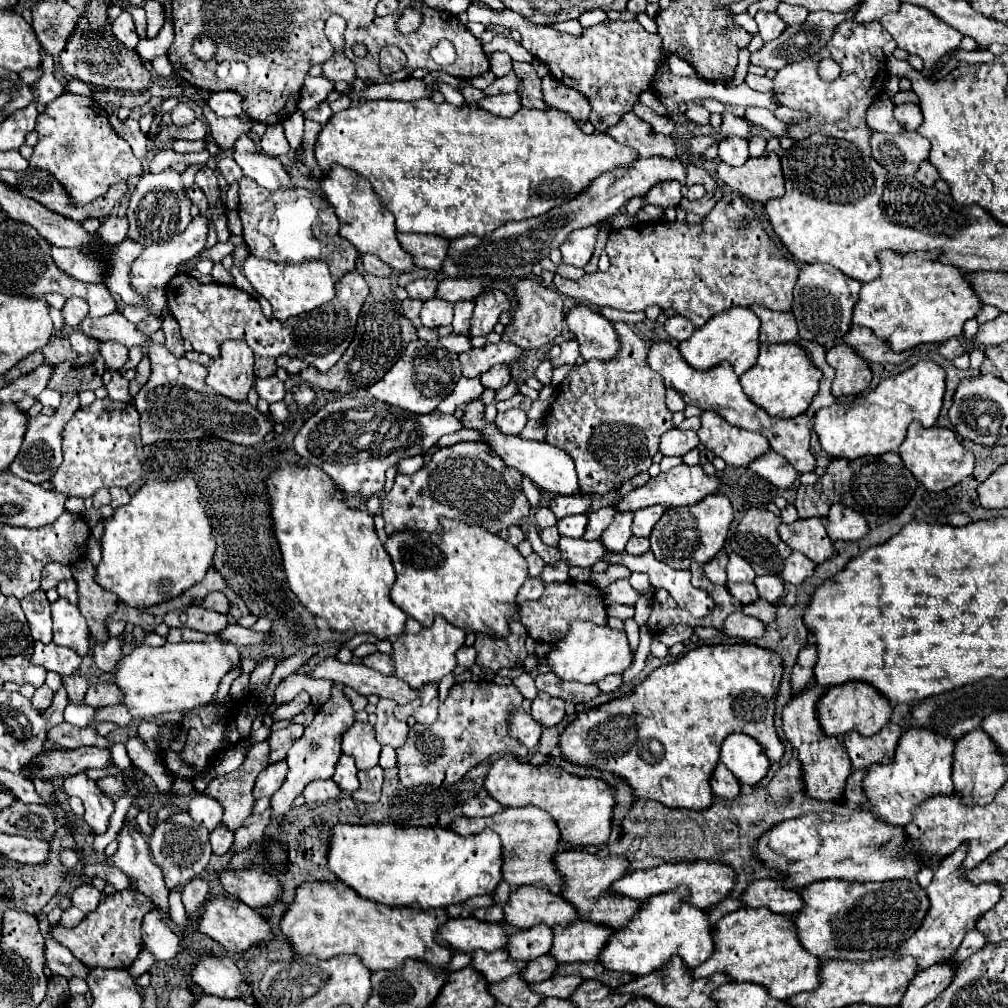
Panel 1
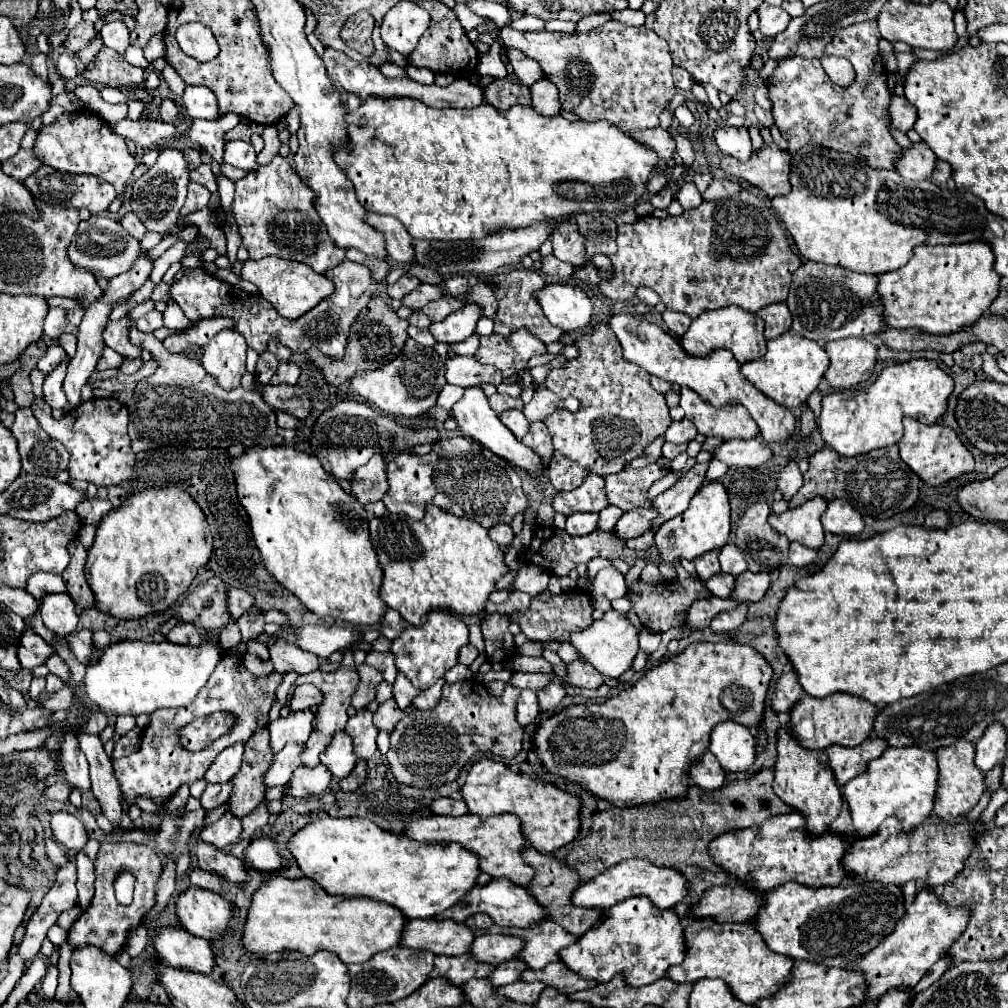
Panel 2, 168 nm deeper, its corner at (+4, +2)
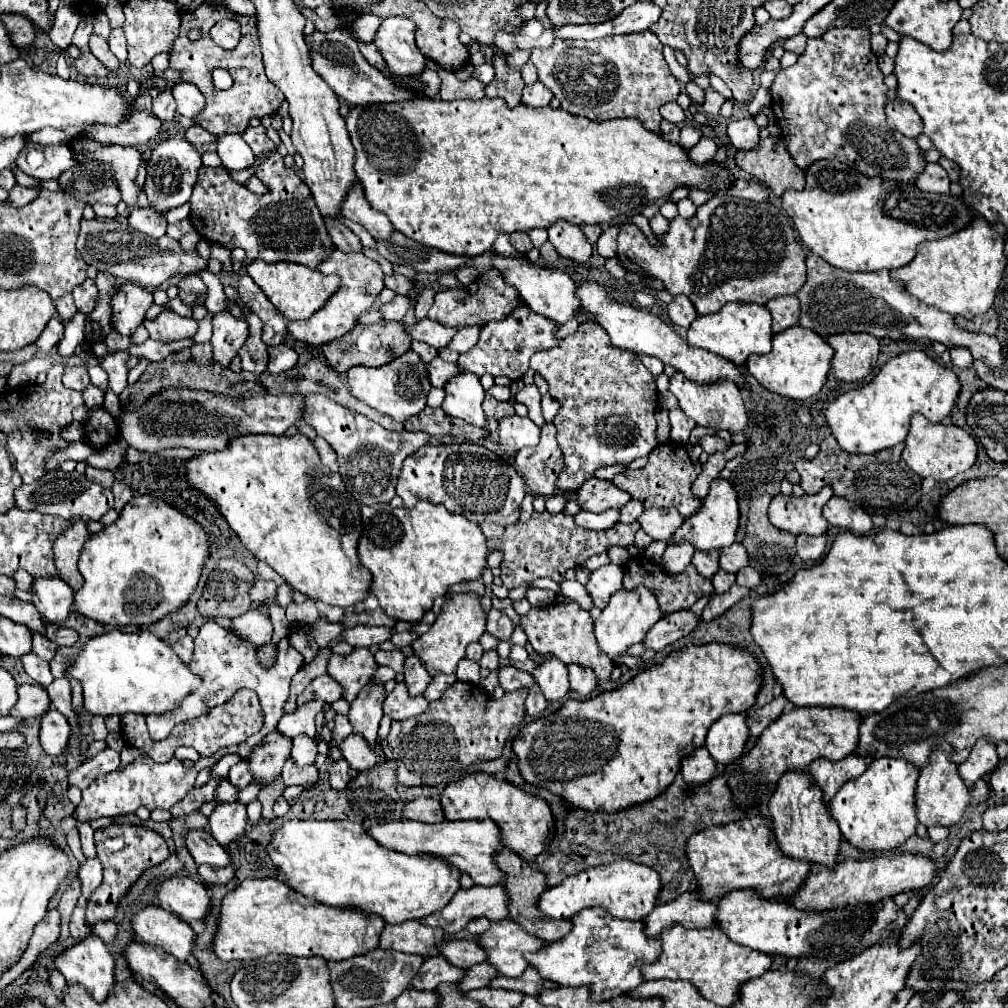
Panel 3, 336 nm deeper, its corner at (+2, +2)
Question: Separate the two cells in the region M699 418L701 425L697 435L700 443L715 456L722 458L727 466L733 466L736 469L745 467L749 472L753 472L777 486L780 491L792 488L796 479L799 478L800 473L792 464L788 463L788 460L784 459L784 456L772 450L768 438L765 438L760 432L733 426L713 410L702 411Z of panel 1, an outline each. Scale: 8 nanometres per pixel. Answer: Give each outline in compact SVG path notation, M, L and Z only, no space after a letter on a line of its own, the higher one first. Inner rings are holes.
M713 410L702 411L699 418L700 443L722 458L727 466L743 468L770 449L768 438L763 434L733 426Z
M771 447L765 454L747 464L745 468L749 472L768 480L780 491L792 488L800 475L794 466L784 459L784 456L774 452Z

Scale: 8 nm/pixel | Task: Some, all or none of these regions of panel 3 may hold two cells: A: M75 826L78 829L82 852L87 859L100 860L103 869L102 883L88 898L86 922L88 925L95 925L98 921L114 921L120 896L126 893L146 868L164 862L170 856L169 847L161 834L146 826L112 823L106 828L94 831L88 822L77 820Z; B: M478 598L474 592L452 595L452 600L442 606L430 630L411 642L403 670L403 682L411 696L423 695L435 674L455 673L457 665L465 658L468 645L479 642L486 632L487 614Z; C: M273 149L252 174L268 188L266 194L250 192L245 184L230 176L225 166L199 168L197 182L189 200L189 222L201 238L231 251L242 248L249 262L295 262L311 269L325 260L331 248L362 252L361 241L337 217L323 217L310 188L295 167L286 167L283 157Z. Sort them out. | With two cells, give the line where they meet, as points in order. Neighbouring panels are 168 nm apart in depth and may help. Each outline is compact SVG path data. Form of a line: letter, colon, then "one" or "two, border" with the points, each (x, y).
A: two, border (95, 831), (93, 842), (97, 858)
B: two, border (409, 652), (412, 652), (419, 659), (432, 677)
C: two, border (324, 217), (325, 229), (333, 246)

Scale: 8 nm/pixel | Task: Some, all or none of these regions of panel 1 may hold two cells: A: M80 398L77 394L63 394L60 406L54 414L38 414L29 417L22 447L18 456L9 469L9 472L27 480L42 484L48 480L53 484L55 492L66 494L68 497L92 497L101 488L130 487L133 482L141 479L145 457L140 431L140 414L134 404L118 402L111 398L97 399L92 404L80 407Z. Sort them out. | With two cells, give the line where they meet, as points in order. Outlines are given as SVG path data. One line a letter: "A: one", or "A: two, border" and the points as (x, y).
A: two, border (81, 407), (63, 425), (60, 433), (62, 460), (50, 479)

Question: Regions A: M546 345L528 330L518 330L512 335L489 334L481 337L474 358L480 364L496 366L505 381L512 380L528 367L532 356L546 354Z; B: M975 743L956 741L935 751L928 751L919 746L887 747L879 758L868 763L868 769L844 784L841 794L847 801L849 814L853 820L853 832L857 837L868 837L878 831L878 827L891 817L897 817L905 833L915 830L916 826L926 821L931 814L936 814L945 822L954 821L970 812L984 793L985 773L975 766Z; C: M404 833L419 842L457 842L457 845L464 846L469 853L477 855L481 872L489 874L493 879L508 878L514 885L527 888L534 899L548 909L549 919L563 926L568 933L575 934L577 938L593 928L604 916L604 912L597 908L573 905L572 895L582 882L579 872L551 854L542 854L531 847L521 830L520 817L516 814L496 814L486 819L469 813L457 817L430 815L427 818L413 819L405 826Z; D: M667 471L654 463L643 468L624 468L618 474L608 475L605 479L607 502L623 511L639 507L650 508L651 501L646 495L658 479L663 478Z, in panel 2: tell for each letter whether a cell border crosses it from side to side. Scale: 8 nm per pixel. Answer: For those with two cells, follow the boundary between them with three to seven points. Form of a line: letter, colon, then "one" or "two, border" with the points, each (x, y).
A: one
B: two, border (935, 750), (937, 777), (935, 801), (932, 807), (933, 812)
C: two, border (528, 845), (521, 850), (520, 855), (534, 872), (532, 881), (527, 887)
D: one

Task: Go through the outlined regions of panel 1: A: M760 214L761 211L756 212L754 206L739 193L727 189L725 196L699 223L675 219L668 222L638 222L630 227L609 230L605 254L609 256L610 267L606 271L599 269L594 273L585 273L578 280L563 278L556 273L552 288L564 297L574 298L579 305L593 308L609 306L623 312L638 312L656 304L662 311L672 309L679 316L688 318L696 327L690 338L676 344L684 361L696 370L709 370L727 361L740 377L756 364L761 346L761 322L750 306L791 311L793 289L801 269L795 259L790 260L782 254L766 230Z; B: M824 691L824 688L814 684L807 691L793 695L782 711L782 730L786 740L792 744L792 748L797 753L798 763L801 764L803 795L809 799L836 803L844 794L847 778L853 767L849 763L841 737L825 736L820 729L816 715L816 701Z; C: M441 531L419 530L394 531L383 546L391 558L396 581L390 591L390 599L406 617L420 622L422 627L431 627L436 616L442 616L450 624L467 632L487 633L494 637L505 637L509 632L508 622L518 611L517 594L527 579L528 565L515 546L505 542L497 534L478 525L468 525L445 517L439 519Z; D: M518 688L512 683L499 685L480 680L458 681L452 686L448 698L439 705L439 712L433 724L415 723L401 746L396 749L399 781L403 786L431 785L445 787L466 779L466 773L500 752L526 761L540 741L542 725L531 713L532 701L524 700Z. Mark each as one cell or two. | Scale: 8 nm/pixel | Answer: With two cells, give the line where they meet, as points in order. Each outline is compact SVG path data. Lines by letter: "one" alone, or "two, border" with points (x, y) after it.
A: two, border (749, 307), (730, 306), (725, 310), (718, 311), (700, 327), (696, 328)
B: one
C: one
D: two, border (523, 699), (510, 712), (509, 732), (519, 739), (530, 753)

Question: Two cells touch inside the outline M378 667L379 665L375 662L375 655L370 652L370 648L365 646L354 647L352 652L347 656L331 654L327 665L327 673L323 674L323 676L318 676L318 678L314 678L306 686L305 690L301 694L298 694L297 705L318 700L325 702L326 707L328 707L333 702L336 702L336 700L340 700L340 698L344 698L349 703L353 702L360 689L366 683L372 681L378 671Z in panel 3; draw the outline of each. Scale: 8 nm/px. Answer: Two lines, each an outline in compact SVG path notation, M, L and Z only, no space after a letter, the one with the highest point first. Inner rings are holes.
M365 646L354 647L347 656L331 654L327 665L327 673L338 681L343 689L343 698L354 701L360 689L372 681L379 665L375 662L375 655Z
M326 673L323 674L323 676L314 678L314 680L306 686L305 690L302 691L301 694L298 694L297 705L318 700L325 702L326 707L328 707L333 702L336 702L336 700L340 700L340 698L343 698L342 686Z

